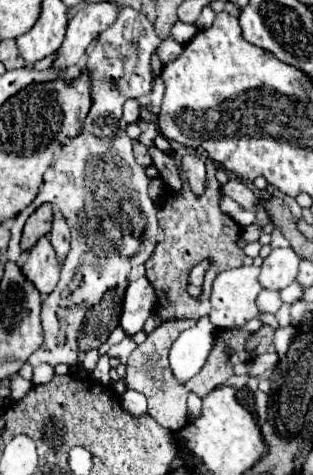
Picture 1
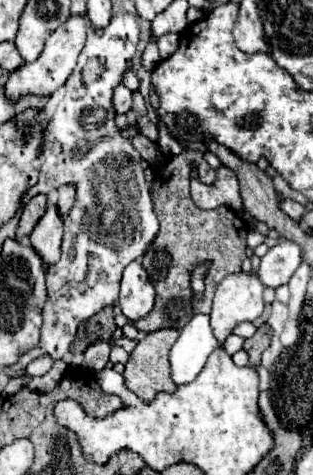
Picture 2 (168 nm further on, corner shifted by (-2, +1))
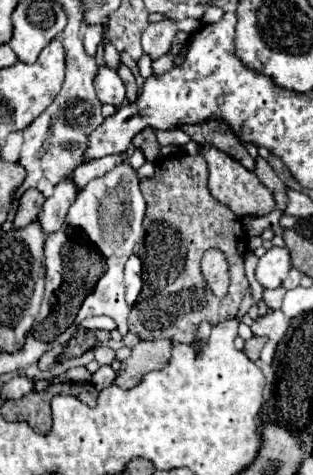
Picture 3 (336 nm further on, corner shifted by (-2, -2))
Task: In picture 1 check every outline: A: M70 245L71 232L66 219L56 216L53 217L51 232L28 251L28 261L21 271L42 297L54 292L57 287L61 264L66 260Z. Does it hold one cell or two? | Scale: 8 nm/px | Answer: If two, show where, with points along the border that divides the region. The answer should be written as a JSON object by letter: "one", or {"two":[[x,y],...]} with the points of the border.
{"A":{"two":[[47,235],[53,250],[60,265]]}}

